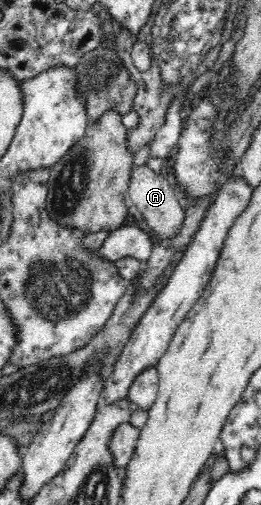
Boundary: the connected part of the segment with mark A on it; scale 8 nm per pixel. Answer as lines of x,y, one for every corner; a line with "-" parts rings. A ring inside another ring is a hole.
146,164
132,168
130,184
128,185
129,199
135,209
143,215
149,236
154,239
172,239
182,229
186,214
181,196
176,189
174,180
156,174

